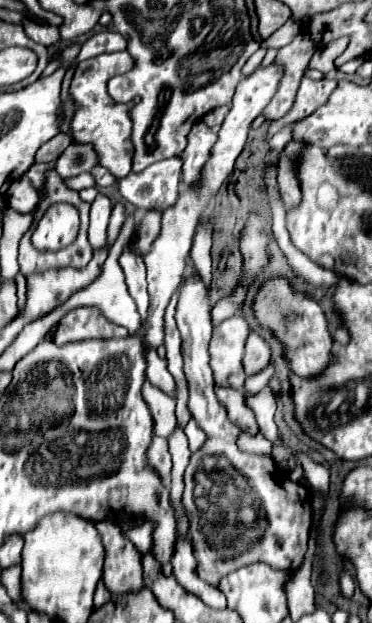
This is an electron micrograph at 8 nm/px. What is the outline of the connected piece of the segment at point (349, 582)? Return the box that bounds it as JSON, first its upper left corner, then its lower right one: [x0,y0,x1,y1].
[339,570,355,595]

